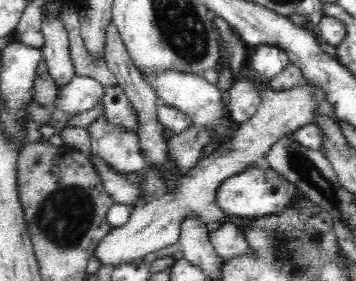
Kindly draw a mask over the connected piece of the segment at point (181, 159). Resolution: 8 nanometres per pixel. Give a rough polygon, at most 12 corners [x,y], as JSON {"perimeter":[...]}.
{"perimeter":[[191,125],[168,138],[168,155],[176,174],[199,161],[209,131]]}

